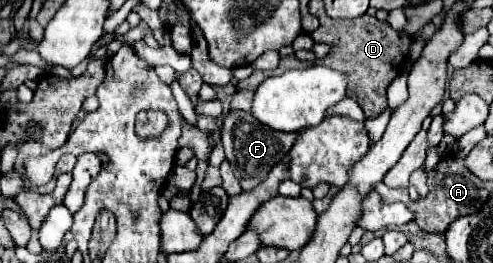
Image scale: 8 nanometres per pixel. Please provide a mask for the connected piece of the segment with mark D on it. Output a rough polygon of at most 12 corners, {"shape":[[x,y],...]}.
{"shape":[[324,16],[318,64],[348,76],[366,118],[386,110],[412,38],[376,16]]}

